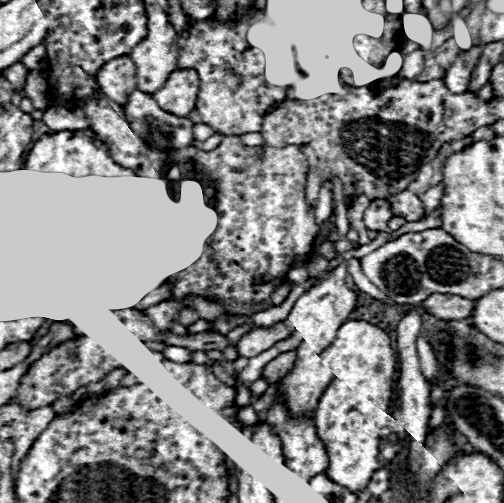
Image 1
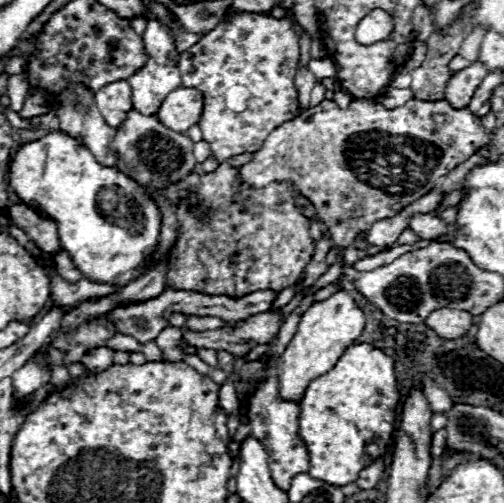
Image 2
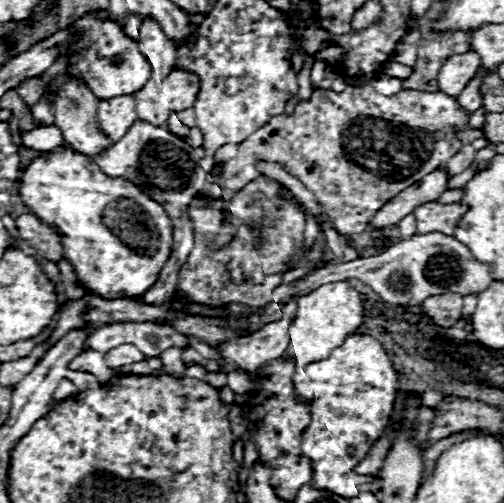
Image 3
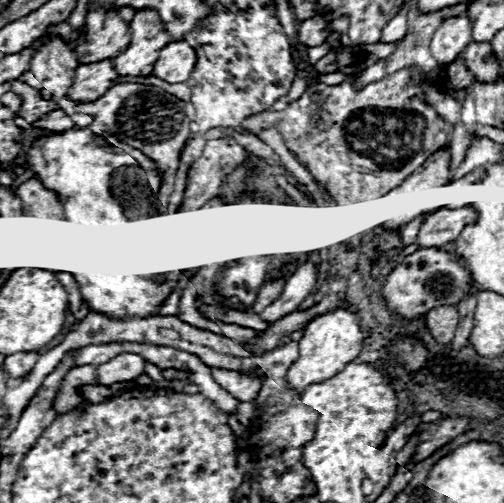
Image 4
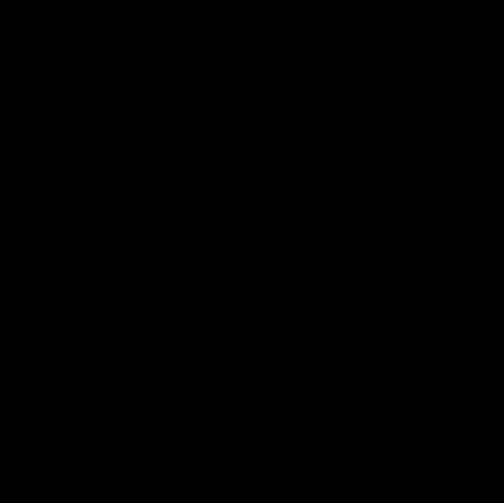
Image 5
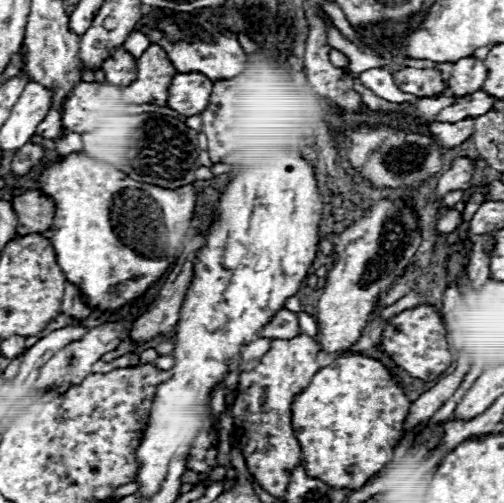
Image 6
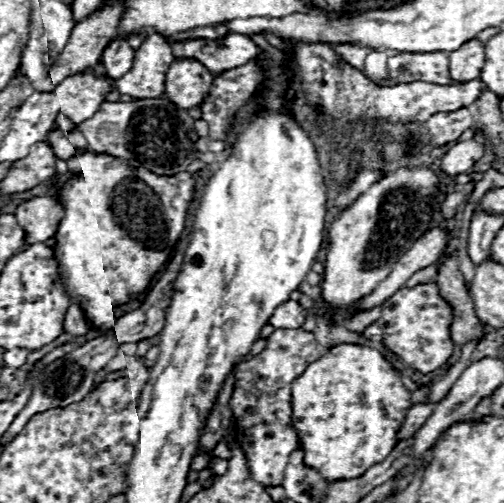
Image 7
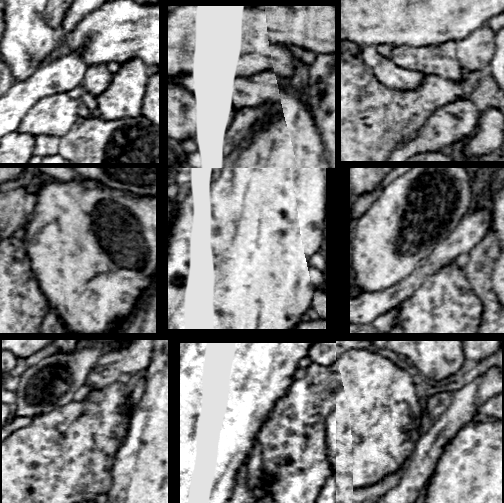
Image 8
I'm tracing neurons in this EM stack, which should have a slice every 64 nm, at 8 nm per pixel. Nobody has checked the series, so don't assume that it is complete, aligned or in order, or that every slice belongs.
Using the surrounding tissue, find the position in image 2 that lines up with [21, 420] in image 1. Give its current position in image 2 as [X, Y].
[21, 397]

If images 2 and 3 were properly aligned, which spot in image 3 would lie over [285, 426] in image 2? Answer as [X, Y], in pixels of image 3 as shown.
[291, 438]

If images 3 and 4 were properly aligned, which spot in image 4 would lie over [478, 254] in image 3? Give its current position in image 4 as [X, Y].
[475, 266]

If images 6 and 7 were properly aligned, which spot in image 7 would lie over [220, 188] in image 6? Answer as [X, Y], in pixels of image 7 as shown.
[218, 176]

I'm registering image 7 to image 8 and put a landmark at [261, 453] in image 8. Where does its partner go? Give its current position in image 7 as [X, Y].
[232, 419]

